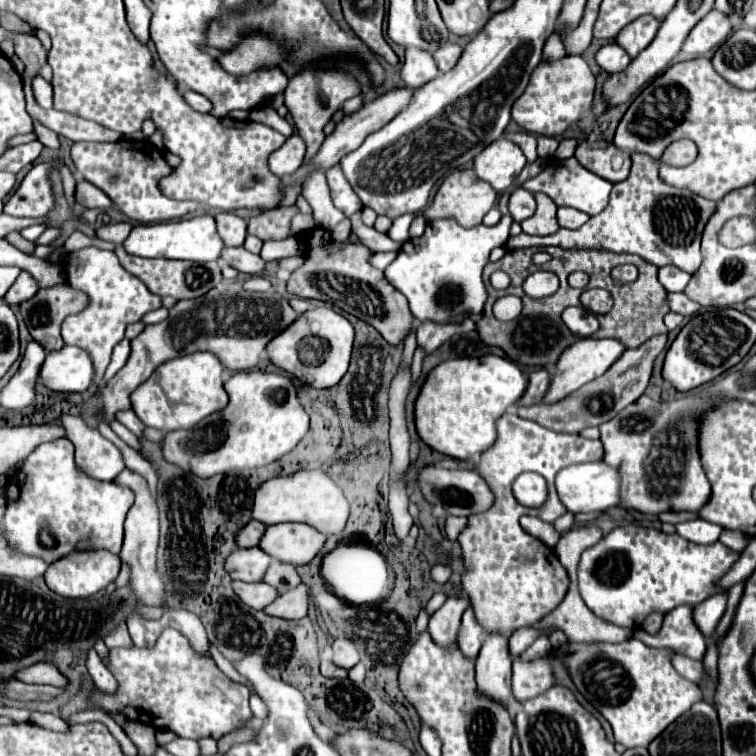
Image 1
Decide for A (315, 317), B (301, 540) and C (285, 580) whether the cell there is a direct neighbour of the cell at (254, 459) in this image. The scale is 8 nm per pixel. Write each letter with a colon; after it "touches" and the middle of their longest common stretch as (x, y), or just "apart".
A: touches (284, 372)
B: apart
C: apart

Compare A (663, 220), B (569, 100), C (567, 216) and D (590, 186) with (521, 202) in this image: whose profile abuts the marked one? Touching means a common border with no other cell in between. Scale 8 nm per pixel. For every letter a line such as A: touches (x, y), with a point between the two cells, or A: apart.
A: touches (535, 208)
B: apart
C: apart
D: touches (526, 189)

